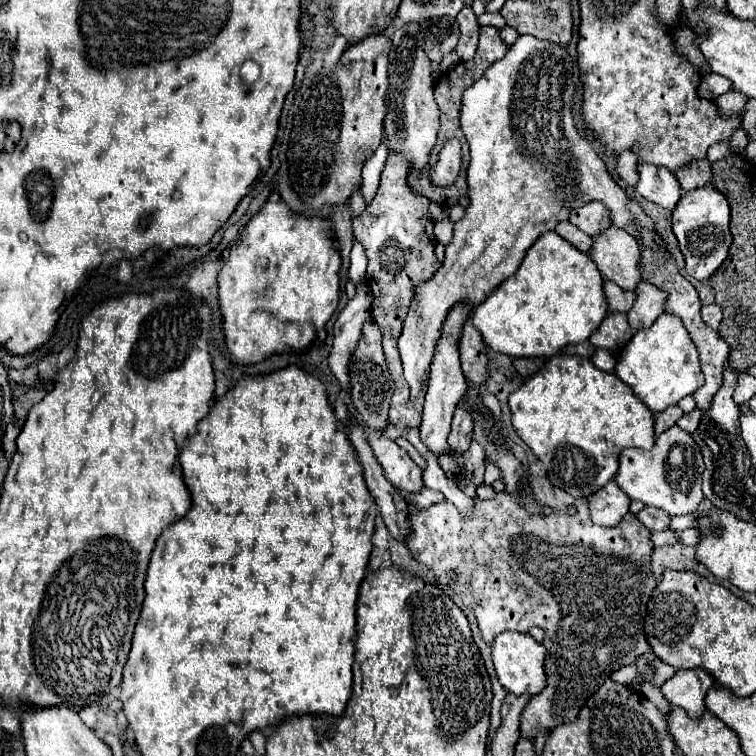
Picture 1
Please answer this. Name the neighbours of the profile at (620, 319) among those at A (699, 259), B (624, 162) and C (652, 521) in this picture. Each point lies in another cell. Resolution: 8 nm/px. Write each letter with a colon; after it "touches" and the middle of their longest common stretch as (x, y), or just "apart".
A: apart
B: apart
C: apart

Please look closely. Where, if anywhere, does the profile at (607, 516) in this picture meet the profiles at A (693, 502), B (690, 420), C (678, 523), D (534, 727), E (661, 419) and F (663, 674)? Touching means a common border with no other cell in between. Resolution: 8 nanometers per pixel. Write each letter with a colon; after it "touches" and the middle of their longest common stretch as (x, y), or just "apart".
A: touches (622, 489)
B: apart
C: apart
D: touches (601, 524)
E: apart
F: apart

